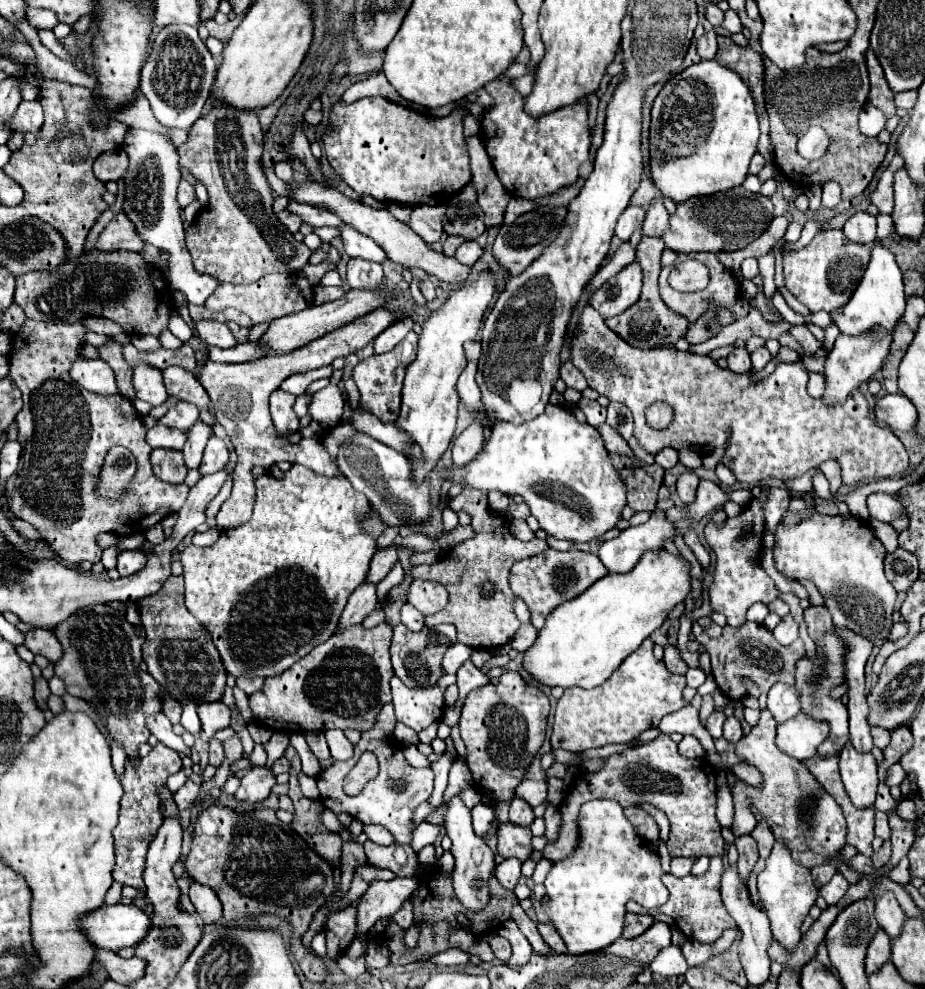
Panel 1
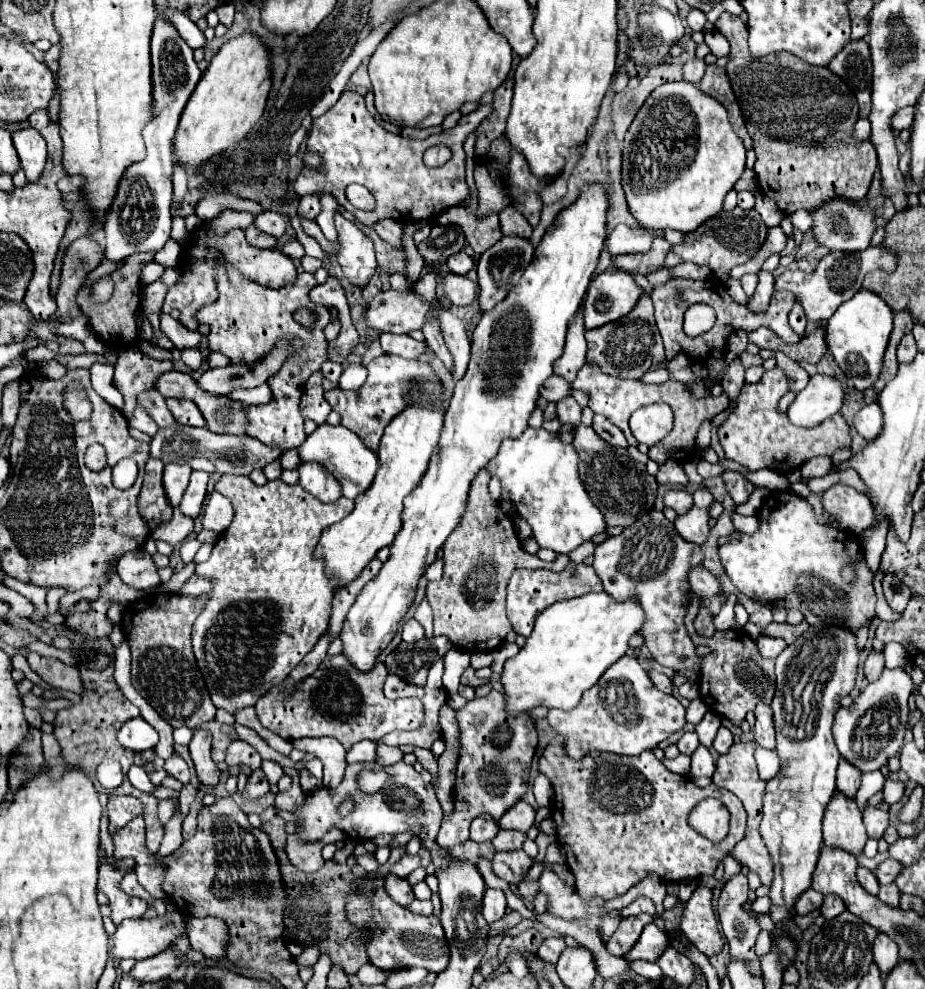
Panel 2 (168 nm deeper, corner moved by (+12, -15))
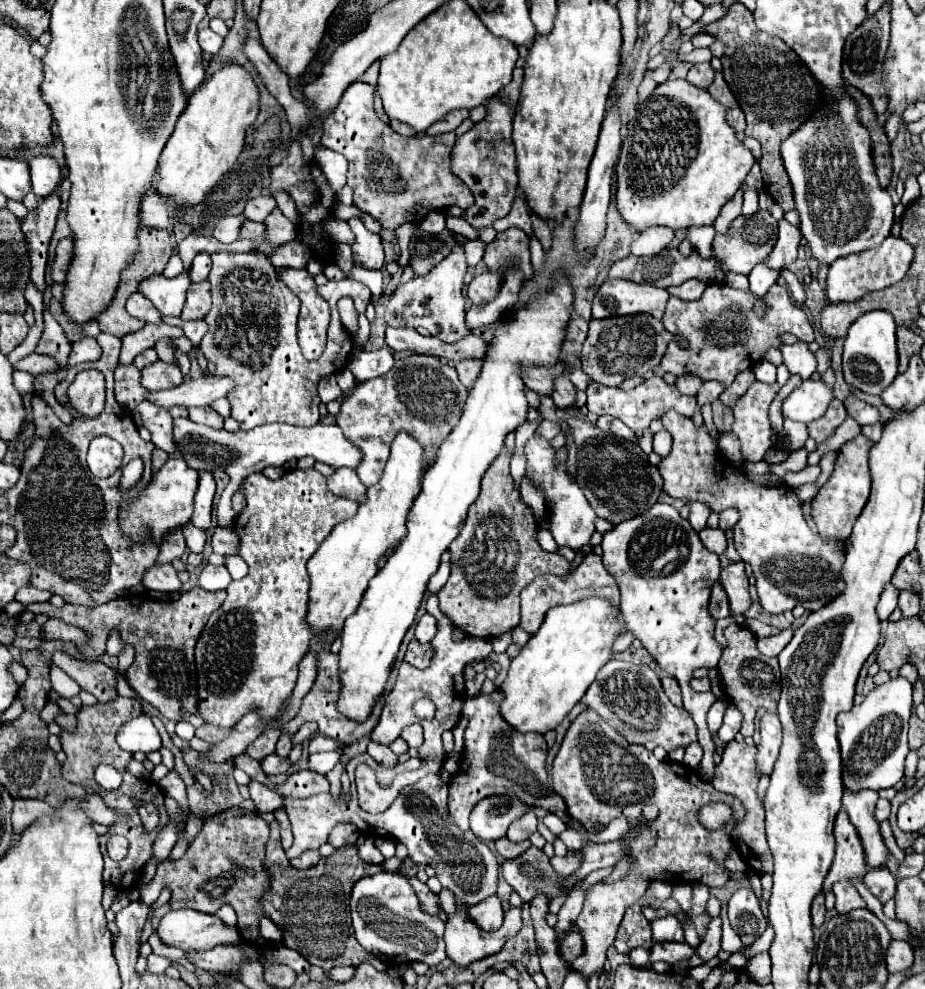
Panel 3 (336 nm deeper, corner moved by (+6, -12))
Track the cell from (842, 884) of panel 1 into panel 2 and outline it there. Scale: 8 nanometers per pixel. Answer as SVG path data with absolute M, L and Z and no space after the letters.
M826 895L824 897L824 903L822 903L822 915L826 919L834 919L836 915L844 913L846 911L846 905L844 901L838 897L838 895Z

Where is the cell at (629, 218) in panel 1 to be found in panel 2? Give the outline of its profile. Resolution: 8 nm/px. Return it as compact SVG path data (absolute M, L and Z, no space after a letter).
M618 225L608 239L608 249L612 255L648 251L652 247L652 239L654 239L654 233L644 227Z

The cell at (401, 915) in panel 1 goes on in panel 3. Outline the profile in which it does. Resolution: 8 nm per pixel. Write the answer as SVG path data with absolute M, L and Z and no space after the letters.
M278 820L270 822L270 840L268 840L266 846L268 846L266 848L266 868L270 868L274 884L272 884L272 890L266 894L266 898L262 898L262 908L278 924L278 928L282 930L284 944L288 944L288 948L300 952L312 966L320 966L324 970L330 970L334 966L360 966L362 962L370 962L376 970L386 970L386 966L376 956L366 952L358 944L358 940L354 938L352 920L350 920L350 908L348 908L348 896L350 896L352 886L364 876L374 876L378 872L386 872L384 866L366 864L358 856L358 846L348 844L348 846L338 848L330 858L322 858L322 872L298 870L298 868L290 866L290 860L288 860L282 844L280 844L280 824L278 824Z

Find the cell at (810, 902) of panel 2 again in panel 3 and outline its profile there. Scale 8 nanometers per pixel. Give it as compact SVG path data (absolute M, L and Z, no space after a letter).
M820 892L814 902L812 902L812 922L814 926L822 926L824 924L824 914L826 914L826 908L824 908L824 894Z

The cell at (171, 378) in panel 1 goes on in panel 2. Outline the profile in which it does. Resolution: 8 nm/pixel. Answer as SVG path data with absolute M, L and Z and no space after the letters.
M166 399L168 409L172 411L174 419L182 425L194 425L194 427L204 427L204 417L200 415L200 409L196 407L196 403L188 401L188 399Z

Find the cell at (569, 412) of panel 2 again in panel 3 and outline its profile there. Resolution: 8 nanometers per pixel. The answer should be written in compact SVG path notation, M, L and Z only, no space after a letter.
M566 372L562 376L558 376L558 384L554 384L554 396L552 396L552 400L562 410L574 408L574 404L576 404L576 388L568 380Z

